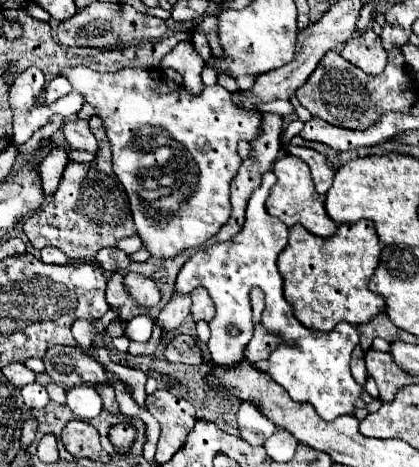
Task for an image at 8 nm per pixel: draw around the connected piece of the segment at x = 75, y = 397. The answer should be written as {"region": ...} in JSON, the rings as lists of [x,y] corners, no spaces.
{"region":[[[72,387],[66,393],[66,405],[72,409],[74,415],[80,419],[92,419],[102,411],[102,399],[94,387]]]}

